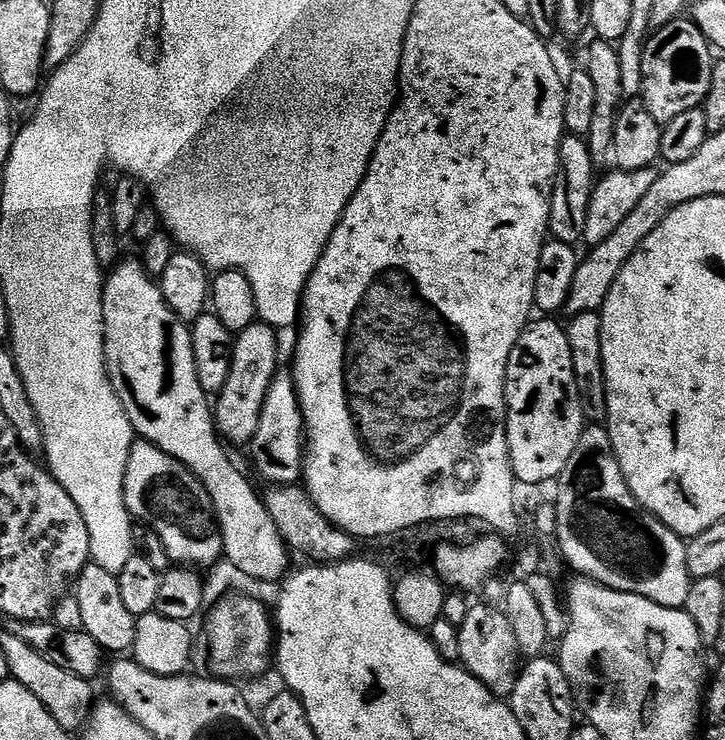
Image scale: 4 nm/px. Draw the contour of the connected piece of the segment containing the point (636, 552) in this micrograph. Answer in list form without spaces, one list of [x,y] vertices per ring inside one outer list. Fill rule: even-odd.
[[[590,424],[584,428],[574,454],[570,456],[570,461],[556,482],[556,487],[558,492],[554,497],[554,503],[558,514],[558,526],[555,538],[561,559],[566,564],[568,562],[579,577],[590,579],[608,589],[636,593],[660,606],[683,608],[692,581],[689,567],[686,566],[687,543],[657,516],[651,516],[634,498],[633,492],[626,485],[618,460],[612,454],[607,427]]]

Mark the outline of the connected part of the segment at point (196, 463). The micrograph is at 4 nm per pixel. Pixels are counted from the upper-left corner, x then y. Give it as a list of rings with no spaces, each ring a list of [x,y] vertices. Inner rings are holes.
[[[121,259],[107,276],[104,301],[98,304],[99,315],[104,318],[104,365],[108,368],[108,380],[112,383],[114,394],[118,394],[130,418],[133,433],[141,440],[149,440],[158,450],[170,454],[170,458],[182,462],[204,483],[220,524],[223,557],[244,574],[261,579],[266,584],[281,581],[290,570],[290,550],[278,534],[261,493],[256,493],[255,486],[236,469],[235,462],[228,457],[229,449],[225,441],[216,430],[209,393],[202,390],[202,382],[198,382],[198,370],[194,366],[191,327],[180,320],[174,310],[170,310],[159,283],[148,275],[139,259]]]

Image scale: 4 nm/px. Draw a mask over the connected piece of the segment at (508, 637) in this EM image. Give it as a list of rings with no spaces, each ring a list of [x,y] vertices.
[[[480,604],[469,607],[466,622],[462,622],[460,632],[459,663],[478,682],[482,682],[493,694],[501,698],[511,697],[517,675],[522,667],[522,657],[518,642],[514,642],[514,630],[506,622],[506,614],[499,607],[487,608]]]

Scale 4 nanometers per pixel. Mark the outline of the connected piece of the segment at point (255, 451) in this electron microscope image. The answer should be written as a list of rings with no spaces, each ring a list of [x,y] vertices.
[[[277,371],[270,382],[262,414],[258,418],[258,430],[250,441],[252,464],[256,472],[265,480],[265,485],[295,485],[304,471],[304,453],[306,451],[306,433],[300,414],[300,405],[296,399],[296,382],[291,371]]]

